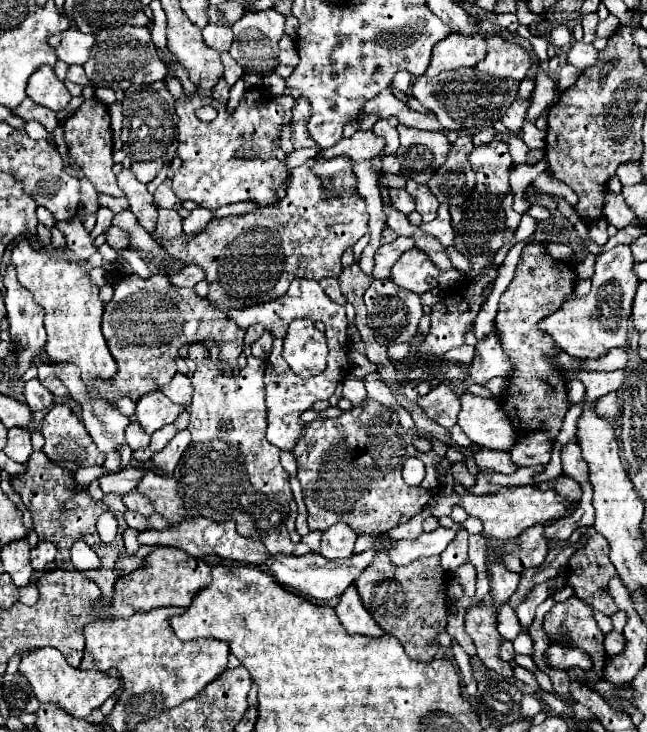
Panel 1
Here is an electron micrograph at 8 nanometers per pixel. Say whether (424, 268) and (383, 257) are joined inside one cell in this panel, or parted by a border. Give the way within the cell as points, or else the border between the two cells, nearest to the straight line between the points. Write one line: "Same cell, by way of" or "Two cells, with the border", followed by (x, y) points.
Two cells, with the border (390, 279), (391, 270), (395, 262), (407, 250), (415, 247)

